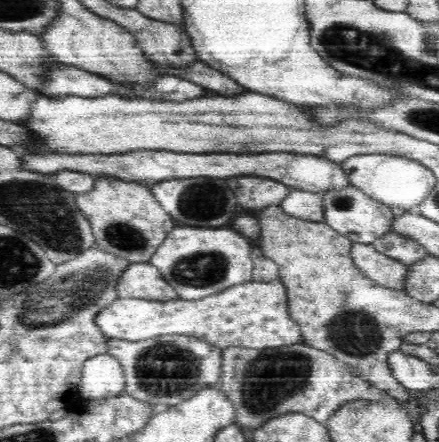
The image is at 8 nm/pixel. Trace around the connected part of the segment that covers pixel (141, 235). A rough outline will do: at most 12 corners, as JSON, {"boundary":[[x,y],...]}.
{"boundary":[[97,175],[75,193],[94,247],[150,262],[175,226],[150,186]]}

